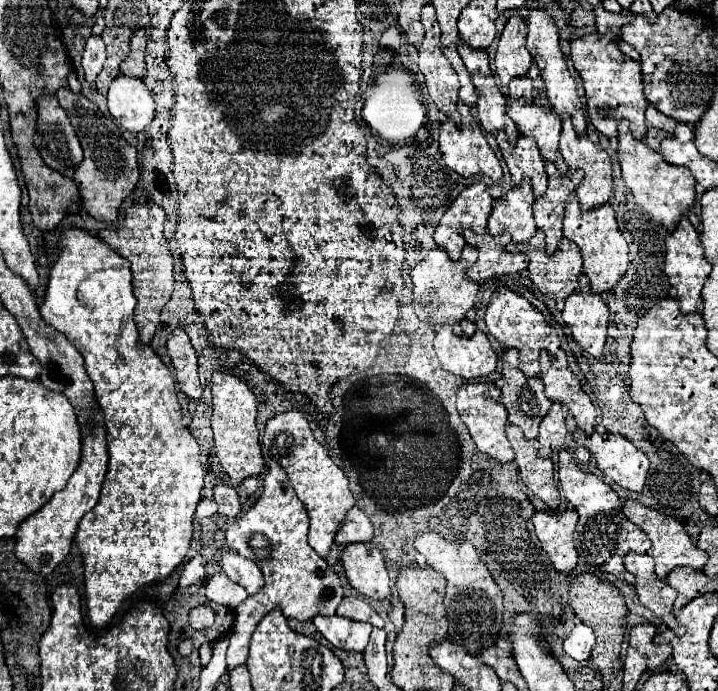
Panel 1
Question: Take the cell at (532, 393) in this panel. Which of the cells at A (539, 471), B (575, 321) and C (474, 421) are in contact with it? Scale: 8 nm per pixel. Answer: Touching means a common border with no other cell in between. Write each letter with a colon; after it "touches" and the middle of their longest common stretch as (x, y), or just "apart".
A: touches (521, 430)
B: apart
C: touches (503, 406)

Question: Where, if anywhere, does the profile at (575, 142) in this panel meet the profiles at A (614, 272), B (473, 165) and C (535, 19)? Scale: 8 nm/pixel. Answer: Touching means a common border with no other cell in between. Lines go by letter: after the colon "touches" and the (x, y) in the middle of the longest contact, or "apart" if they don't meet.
A: touches (583, 208)
B: apart
C: touches (573, 127)

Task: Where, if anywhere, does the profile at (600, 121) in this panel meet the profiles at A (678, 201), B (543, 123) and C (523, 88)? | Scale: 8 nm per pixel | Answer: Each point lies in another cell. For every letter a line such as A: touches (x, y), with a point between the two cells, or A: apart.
A: touches (629, 130)
B: apart
C: apart

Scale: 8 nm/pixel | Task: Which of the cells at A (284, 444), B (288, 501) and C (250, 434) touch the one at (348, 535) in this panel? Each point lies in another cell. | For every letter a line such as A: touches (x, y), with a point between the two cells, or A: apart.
A: touches (342, 523)
B: apart
C: apart

